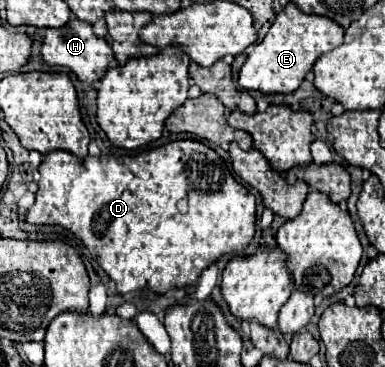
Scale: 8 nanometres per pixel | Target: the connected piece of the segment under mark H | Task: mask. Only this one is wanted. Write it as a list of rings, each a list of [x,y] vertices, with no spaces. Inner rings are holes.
[[[71,17],[67,21],[67,25],[63,25],[63,27],[47,29],[41,53],[43,53],[43,59],[47,65],[69,67],[81,81],[87,81],[87,83],[95,83],[97,79],[101,79],[103,73],[107,71],[109,63],[115,59],[107,39],[97,37],[93,33],[91,25],[85,25],[85,21],[81,21],[77,17]]]

